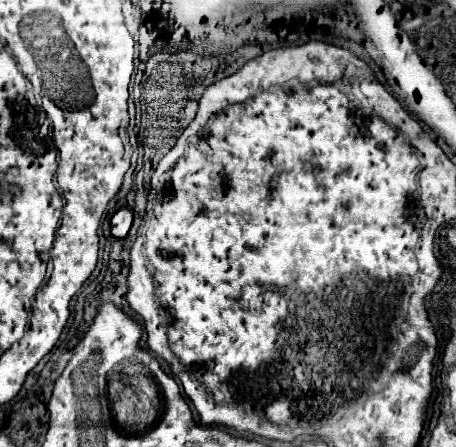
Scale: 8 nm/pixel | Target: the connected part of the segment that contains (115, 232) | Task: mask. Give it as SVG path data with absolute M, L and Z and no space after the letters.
M122 208L110 220L110 234L114 238L126 238L130 226L132 226L132 210L130 208Z

